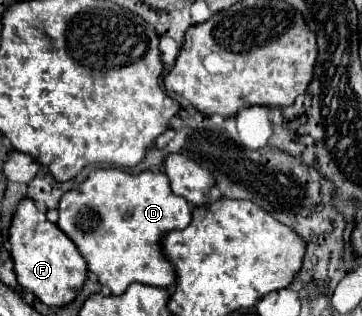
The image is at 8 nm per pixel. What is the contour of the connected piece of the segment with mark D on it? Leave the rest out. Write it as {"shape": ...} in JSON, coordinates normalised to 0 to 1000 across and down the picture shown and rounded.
{"shape":[[[260,535],[215,598],[171,617],[160,668],[160,718],[199,756],[199,769],[210,769],[210,788],[243,832],[243,858],[265,864],[276,902],[293,902],[315,934],[343,927],[359,896],[420,908],[470,908],[486,896],[481,839],[448,801],[448,750],[464,731],[519,718],[530,655],[508,636],[508,623],[486,623],[475,611],[470,573],[453,547],[398,541],[387,554],[359,554],[331,535]]]}

